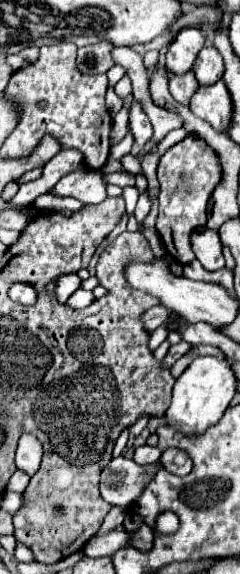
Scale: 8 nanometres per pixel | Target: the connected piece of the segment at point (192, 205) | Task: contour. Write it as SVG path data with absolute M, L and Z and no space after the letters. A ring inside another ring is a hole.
M189 134L179 144L171 146L159 158L159 166L165 166L165 168L163 168L163 174L159 174L161 194L159 194L157 232L163 240L165 250L175 260L189 262L195 258L193 250L191 250L191 232L195 230L195 226L205 226L207 204L209 204L213 190L217 188L217 184L223 178L223 168L221 168L221 162L219 162L219 156L215 154L215 150L205 140L201 140L193 134ZM173 166L175 166L175 174L173 174Z

